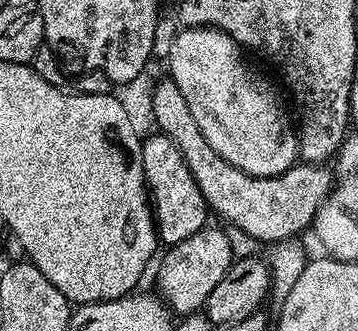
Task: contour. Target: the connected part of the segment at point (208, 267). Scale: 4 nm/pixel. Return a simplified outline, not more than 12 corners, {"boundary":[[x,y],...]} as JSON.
{"boundary":[[225,228],[169,246],[158,289],[171,314],[197,314],[234,264]]}

